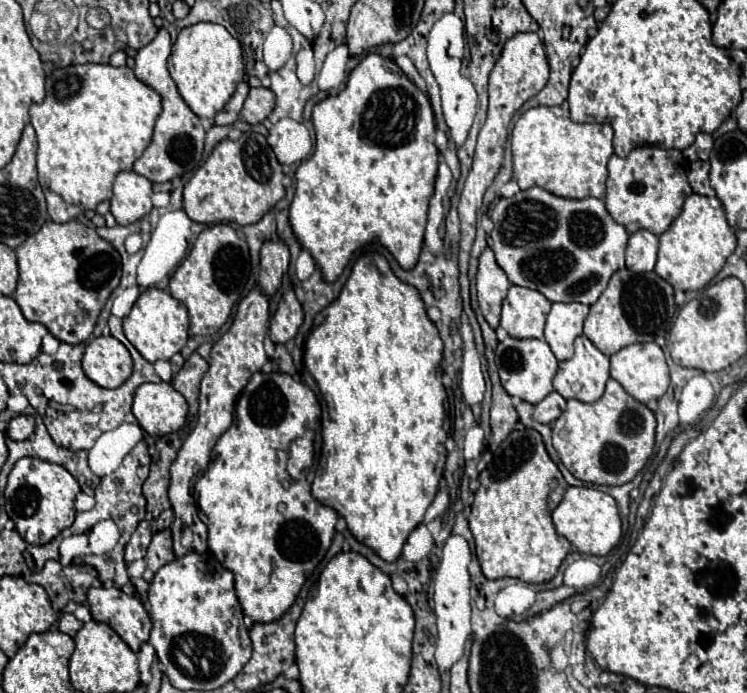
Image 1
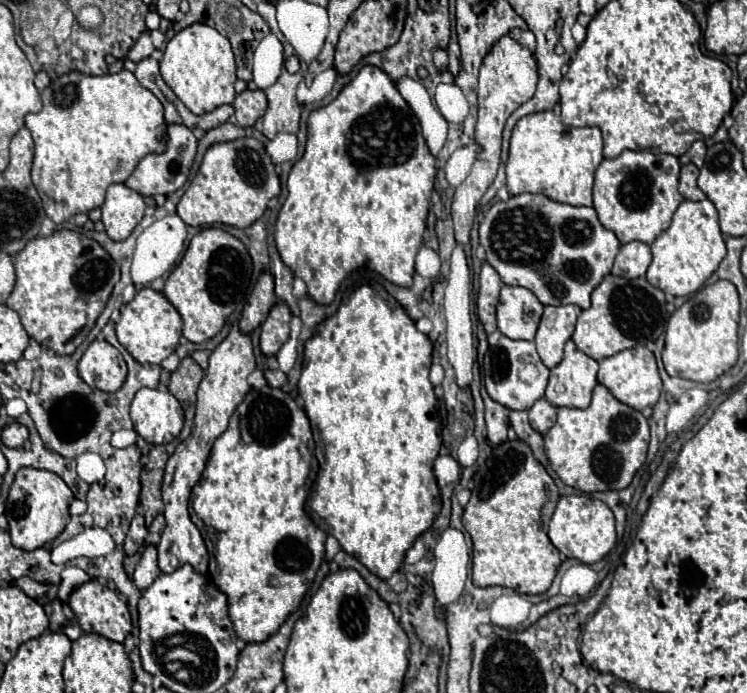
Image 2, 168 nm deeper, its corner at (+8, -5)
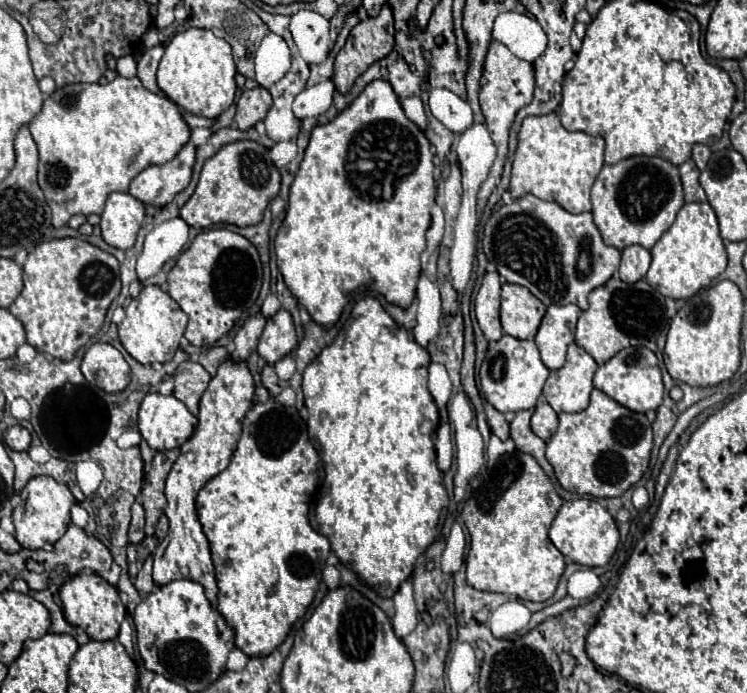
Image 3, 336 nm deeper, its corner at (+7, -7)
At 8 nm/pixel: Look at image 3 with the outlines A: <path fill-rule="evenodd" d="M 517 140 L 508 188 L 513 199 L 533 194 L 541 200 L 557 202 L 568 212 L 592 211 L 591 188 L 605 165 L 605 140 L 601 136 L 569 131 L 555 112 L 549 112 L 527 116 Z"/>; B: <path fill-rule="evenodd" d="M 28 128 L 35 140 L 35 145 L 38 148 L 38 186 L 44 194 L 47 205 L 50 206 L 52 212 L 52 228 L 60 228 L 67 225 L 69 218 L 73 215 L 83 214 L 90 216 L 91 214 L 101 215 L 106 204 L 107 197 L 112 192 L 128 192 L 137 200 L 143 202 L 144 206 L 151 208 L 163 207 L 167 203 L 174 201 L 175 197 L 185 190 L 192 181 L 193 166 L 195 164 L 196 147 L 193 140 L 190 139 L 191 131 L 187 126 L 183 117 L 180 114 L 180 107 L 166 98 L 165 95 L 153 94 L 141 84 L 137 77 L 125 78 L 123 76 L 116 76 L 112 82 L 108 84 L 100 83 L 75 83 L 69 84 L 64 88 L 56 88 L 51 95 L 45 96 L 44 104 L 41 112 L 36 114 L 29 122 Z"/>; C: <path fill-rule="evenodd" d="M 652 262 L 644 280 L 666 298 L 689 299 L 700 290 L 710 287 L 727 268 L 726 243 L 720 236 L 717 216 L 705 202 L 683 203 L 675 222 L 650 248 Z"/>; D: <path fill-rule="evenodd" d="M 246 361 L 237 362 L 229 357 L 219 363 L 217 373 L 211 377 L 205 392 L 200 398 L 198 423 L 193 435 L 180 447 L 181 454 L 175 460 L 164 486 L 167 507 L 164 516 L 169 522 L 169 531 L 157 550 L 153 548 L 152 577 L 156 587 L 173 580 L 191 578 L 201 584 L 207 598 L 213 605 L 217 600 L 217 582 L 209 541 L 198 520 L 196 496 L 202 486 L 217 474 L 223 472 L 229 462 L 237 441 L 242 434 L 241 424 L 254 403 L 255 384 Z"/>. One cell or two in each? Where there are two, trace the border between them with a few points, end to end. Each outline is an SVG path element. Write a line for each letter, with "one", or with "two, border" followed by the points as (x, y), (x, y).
A: one
B: two, border (189, 138), (168, 161), (149, 164), (141, 169), (130, 180), (128, 191)
C: one
D: one

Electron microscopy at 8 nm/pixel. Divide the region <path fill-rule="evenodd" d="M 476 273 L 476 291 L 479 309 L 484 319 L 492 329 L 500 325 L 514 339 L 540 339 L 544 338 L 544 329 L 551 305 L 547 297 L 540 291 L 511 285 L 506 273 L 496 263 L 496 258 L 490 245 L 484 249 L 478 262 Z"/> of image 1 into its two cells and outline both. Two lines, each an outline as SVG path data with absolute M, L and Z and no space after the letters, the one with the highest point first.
M490 245L480 255L477 272L476 291L478 291L479 309L488 325L492 329L496 329L501 319L502 303L511 283L508 281L506 273L497 265Z
M511 285L501 308L500 327L514 339L544 338L544 329L551 305L540 291Z

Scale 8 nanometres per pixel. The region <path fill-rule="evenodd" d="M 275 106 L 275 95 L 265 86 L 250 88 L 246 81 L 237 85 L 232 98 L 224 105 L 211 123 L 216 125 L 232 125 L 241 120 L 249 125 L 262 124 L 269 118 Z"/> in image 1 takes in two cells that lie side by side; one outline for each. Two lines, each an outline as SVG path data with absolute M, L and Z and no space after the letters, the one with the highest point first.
M241 81L241 83L237 85L232 98L230 98L228 103L224 105L224 108L216 114L211 123L223 126L232 125L236 120L239 120L240 111L243 107L243 102L246 100L246 96L248 96L249 90L250 86L248 83Z
M265 86L250 88L243 107L240 111L239 120L249 125L262 124L269 118L275 106L275 95L270 88Z

